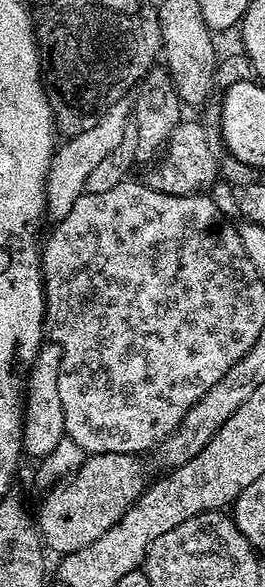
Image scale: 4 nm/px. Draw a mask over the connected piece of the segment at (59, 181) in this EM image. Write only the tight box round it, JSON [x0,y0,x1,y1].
[44,101,132,220]

